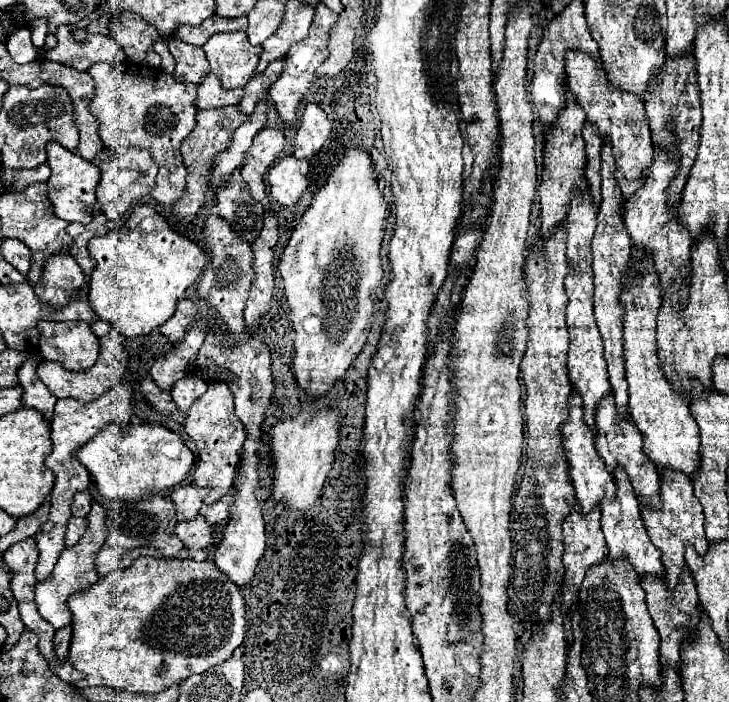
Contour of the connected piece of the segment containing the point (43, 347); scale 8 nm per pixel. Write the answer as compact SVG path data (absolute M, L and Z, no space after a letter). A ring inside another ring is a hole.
M41 322L39 328L39 350L45 360L61 362L69 370L87 370L99 356L99 340L91 326L85 322Z

